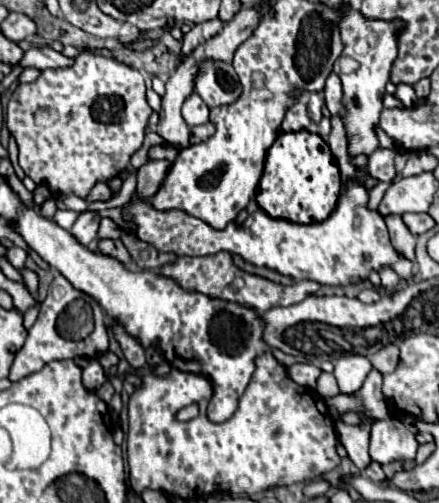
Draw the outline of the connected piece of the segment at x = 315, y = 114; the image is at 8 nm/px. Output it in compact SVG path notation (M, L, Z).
M322 91L312 93L310 101L308 101L308 111L310 111L310 117L312 117L314 123L320 123L320 119L322 119L322 113L320 113L322 105L324 105L324 93Z

